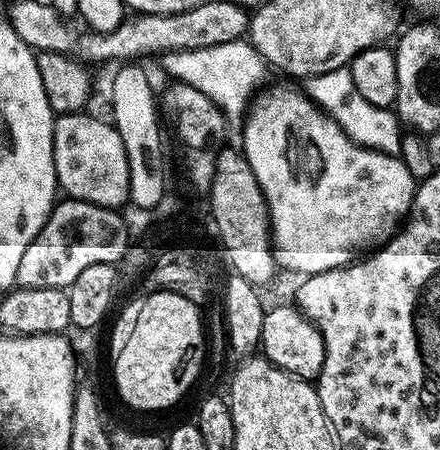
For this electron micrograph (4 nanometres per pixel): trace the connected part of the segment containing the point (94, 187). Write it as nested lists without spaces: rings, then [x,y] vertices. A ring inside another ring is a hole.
[[[90,112],[57,115],[52,132],[52,156],[56,168],[56,180],[66,198],[91,202],[109,210],[118,210],[130,202],[128,152],[124,152],[124,140],[120,140],[120,132],[115,128],[113,121],[106,119],[105,122],[102,118],[93,118]]]

